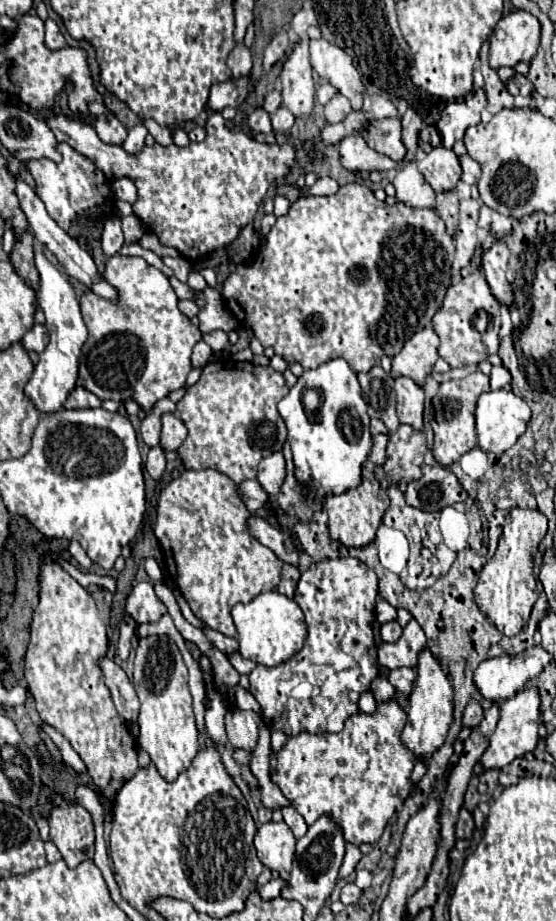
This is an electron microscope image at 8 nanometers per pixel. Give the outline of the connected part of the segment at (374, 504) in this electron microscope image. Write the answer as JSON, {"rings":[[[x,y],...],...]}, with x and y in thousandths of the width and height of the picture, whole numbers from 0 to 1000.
{"rings":[[[653,508],[653,521],[642,530],[610,536],[610,539],[592,539],[585,543],[585,552],[592,556],[592,582],[603,588],[613,588],[624,595],[649,595],[671,588],[674,578],[685,569],[685,562],[692,554],[700,552],[700,539],[692,532],[685,532],[674,515],[660,508]]]}

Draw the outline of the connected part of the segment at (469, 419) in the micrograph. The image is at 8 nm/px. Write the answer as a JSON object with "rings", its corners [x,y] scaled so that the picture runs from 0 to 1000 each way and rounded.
{"rings":[[[851,404],[833,413],[804,413],[793,415],[793,421],[786,430],[779,432],[782,443],[782,456],[790,460],[782,469],[782,482],[779,482],[779,495],[790,504],[811,506],[822,502],[836,491],[858,484],[858,471],[854,471],[854,439],[862,428],[879,423],[879,408],[869,404]]]}

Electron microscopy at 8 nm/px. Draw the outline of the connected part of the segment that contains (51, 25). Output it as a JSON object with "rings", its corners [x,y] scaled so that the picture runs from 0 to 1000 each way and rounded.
{"rings":[[[92,20],[81,22],[81,48],[92,54],[106,54],[117,50],[117,41],[106,35],[106,28],[99,26],[99,22],[92,22]]]}

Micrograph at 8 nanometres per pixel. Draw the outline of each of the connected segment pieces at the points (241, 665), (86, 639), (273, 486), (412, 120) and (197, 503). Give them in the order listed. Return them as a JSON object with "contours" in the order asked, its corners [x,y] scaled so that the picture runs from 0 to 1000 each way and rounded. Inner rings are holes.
{"contours":[[[[419,708],[419,710],[412,712],[412,719],[423,723],[423,727],[426,727],[430,732],[448,732],[448,730],[462,723],[459,719],[451,719],[451,717],[437,714],[430,708]]],[[[74,610],[70,632],[74,632],[70,656],[59,664],[56,693],[45,710],[45,738],[49,738],[52,751],[63,758],[70,777],[81,786],[95,788],[106,797],[113,797],[113,801],[124,803],[124,808],[146,821],[146,825],[160,836],[160,843],[178,856],[189,856],[203,843],[225,849],[250,836],[246,806],[236,799],[232,788],[225,788],[225,782],[214,780],[200,762],[200,754],[185,740],[185,730],[178,727],[178,714],[185,714],[196,704],[189,675],[178,669],[167,647],[106,612]]],[[[495,491],[495,493],[484,493],[484,495],[469,497],[462,521],[484,539],[495,539],[502,534],[502,530],[509,526],[509,519],[513,519],[509,491]]],[[[743,115],[732,117],[732,122],[725,124],[725,154],[732,159],[732,172],[721,176],[739,176],[746,165],[750,165],[750,148],[754,148],[754,141],[757,141],[757,126],[750,124],[750,119]]],[[[336,510],[322,519],[315,519],[293,534],[282,547],[282,565],[279,565],[279,582],[293,595],[293,599],[308,599],[304,604],[315,610],[315,634],[326,645],[336,649],[347,667],[365,673],[383,684],[401,686],[405,691],[426,691],[415,656],[446,655],[469,643],[498,638],[505,630],[509,610],[466,586],[459,586],[444,578],[448,554],[437,547],[426,528],[415,519],[390,510]]]]}

